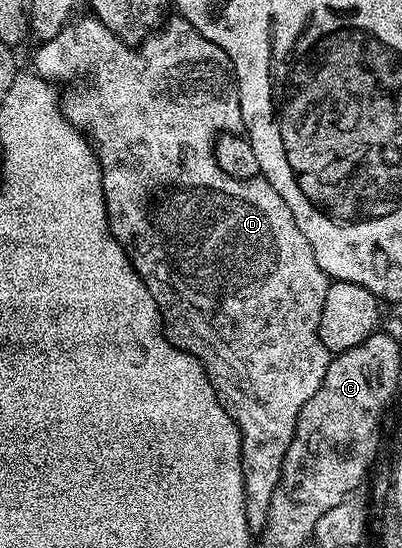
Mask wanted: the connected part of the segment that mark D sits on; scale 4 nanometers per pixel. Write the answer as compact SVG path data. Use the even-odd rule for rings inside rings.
M87 16L88 18L80 18L73 21L71 24L64 25L56 35L45 42L39 43L35 48L36 55L33 56L32 62L34 65L35 73L39 74L40 77L51 80L53 83L61 84L60 82L68 82L72 77L75 76L79 70L84 70L84 74L88 77L88 86L84 82L80 82L77 86L72 86L68 91L63 91L62 97L60 98L60 111L64 114L64 119L75 126L77 130L83 132L91 141L94 143L95 149L99 151L100 155L98 158L100 164L100 175L102 176L102 188L104 189L104 204L108 210L108 226L112 229L112 235L120 241L120 245L124 247L124 250L128 254L128 259L132 261L132 269L138 272L138 276L146 284L146 288L150 288L150 296L154 296L156 301L156 308L158 311L158 317L162 323L163 329L166 331L169 338L176 343L180 349L184 350L188 354L192 354L198 359L204 366L205 372L208 373L208 379L210 384L214 388L214 392L218 396L218 400L222 404L224 411L236 421L236 427L240 429L240 455L242 456L242 476L244 477L244 503L246 504L246 520L248 521L249 531L259 532L263 530L266 520L268 519L268 513L270 512L270 500L274 496L274 488L278 484L280 479L280 469L282 468L283 458L286 456L287 449L290 446L291 438L295 434L295 426L298 424L299 413L302 412L303 405L306 404L314 392L318 390L318 386L322 384L322 378L326 373L328 361L330 355L326 344L322 344L322 340L318 336L318 320L322 316L322 300L326 300L326 292L330 285L330 279L327 274L322 272L322 268L318 268L318 260L314 260L314 252L310 248L310 244L306 240L306 236L302 236L302 228L298 228L298 224L294 220L294 216L290 212L290 208L286 208L286 202L282 196L278 195L278 192L274 191L273 186L266 181L262 176L251 178L250 180L234 180L232 177L226 175L222 168L218 168L216 161L213 158L213 148L215 146L215 135L217 132L220 134L238 134L244 130L244 121L242 120L242 104L240 103L240 90L236 86L236 73L232 67L232 61L230 56L226 56L226 52L222 52L222 48L218 48L218 44L214 44L210 40L206 40L206 36L202 36L202 32L198 32L198 28L194 28L194 24L190 24L185 18L179 16L172 16L163 23L162 28L157 29L148 35L147 38L137 47L129 46L124 43L123 40L119 39L114 32L106 28L105 24L102 24L99 19L95 16Z

